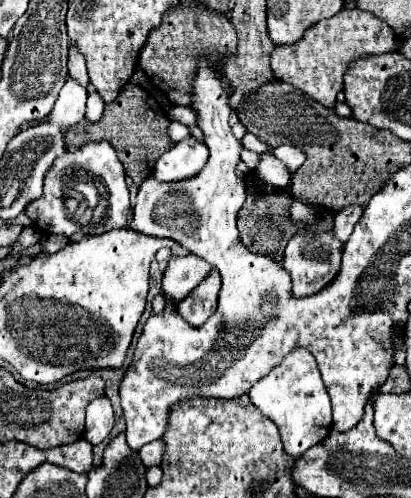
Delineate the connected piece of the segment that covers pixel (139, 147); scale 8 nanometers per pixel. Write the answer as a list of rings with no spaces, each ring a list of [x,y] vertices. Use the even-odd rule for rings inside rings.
[[[127,83],[127,85],[123,85],[123,91],[119,91],[119,97],[113,103],[105,105],[105,111],[97,123],[81,119],[79,125],[69,127],[67,131],[63,131],[63,135],[67,141],[67,149],[75,149],[89,141],[109,141],[115,147],[119,161],[125,167],[125,175],[131,177],[133,183],[139,187],[143,183],[143,179],[151,175],[155,161],[173,143],[167,137],[169,123],[171,121],[169,121],[167,111],[157,103],[157,99],[149,91]]]

